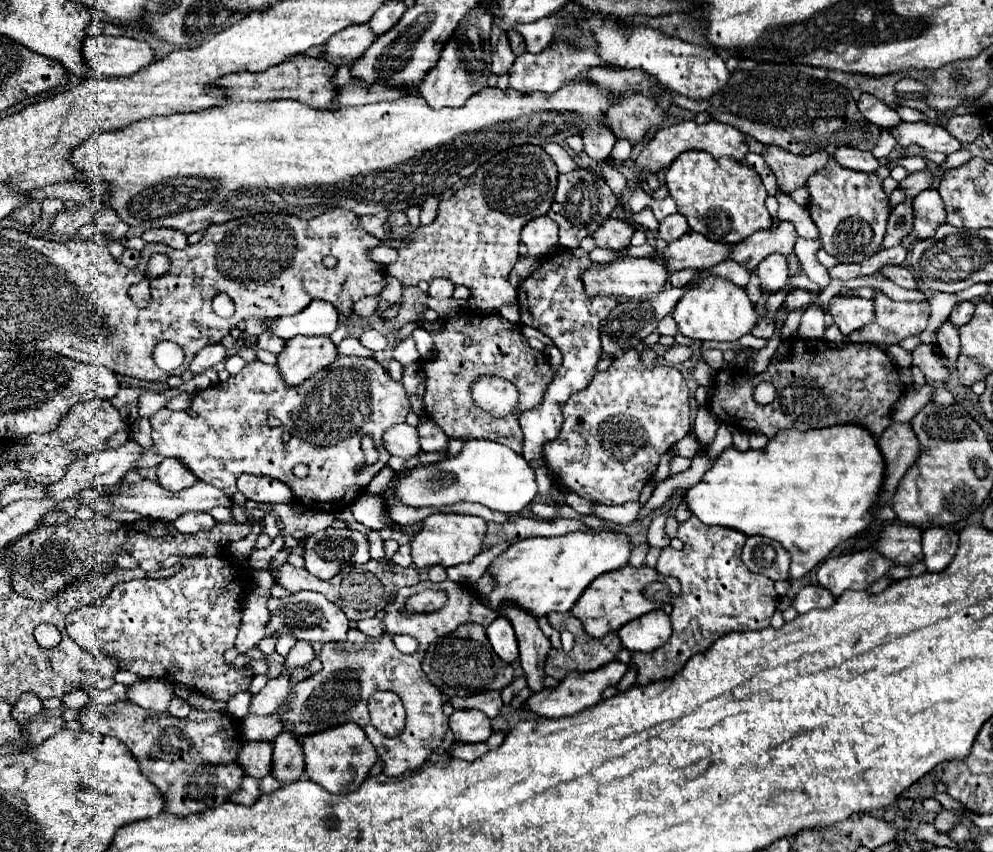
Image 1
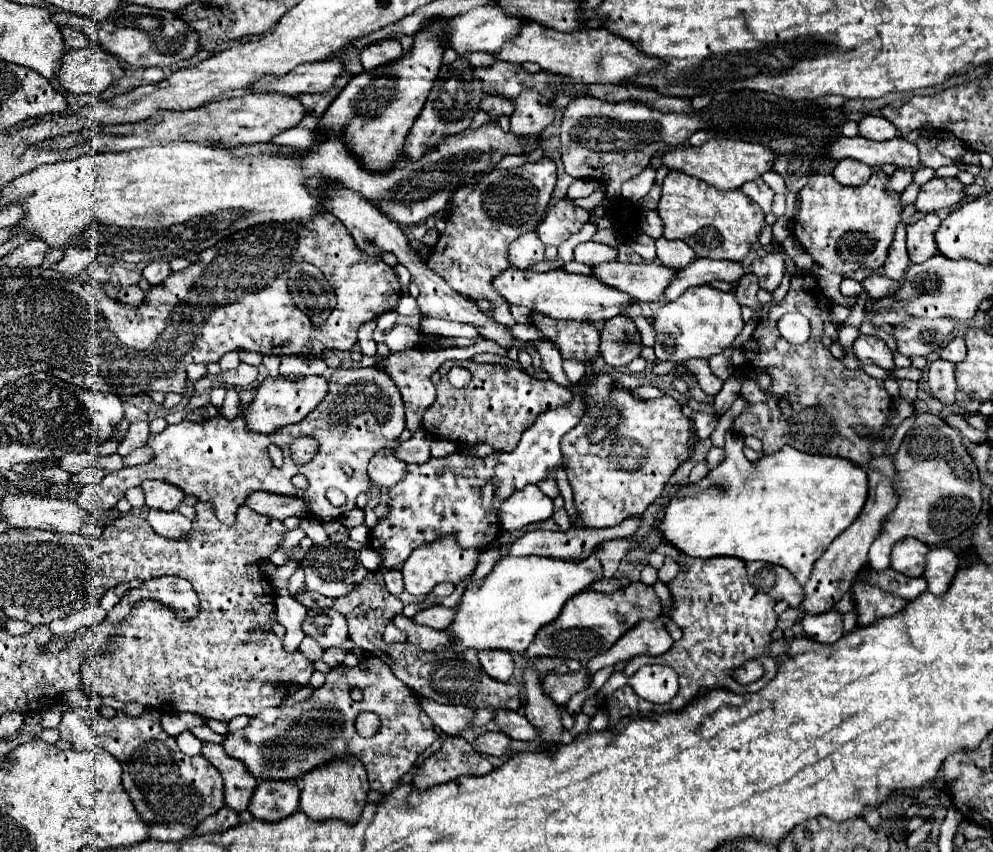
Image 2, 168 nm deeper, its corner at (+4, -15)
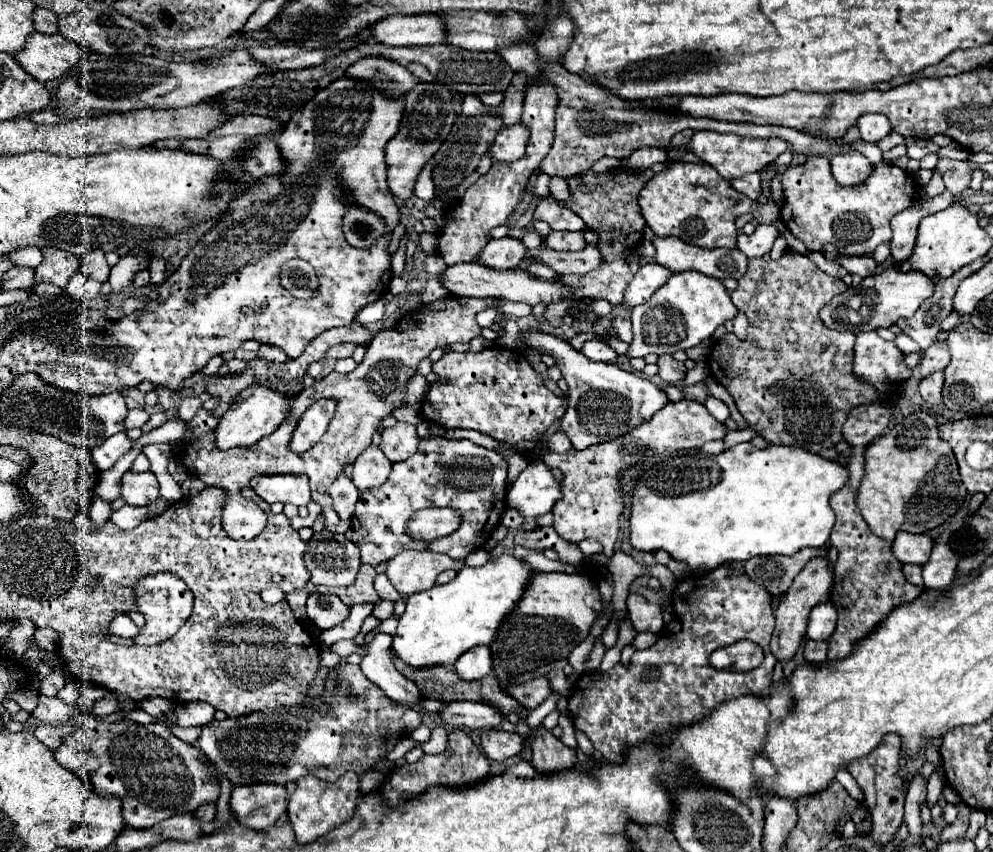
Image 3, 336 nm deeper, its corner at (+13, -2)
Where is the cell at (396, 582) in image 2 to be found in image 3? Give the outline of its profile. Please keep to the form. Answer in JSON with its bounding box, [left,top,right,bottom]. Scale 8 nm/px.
[374,574,404,602]

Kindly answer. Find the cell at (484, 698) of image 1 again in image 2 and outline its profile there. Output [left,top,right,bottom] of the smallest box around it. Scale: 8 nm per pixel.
[419,697,475,736]

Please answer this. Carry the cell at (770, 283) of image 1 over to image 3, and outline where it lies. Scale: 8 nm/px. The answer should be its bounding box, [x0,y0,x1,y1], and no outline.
[738,222,784,258]

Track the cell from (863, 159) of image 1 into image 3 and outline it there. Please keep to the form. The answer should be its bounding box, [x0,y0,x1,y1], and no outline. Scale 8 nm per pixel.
[830,150,872,186]

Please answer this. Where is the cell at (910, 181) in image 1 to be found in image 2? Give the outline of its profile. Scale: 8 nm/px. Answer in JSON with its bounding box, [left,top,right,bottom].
[915,177,964,213]

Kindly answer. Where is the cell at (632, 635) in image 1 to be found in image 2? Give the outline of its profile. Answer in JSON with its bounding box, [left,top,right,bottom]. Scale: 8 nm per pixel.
[585,619,673,677]

